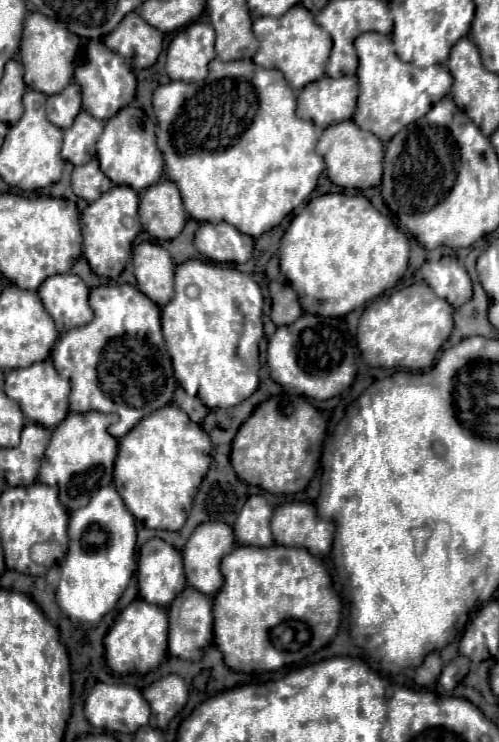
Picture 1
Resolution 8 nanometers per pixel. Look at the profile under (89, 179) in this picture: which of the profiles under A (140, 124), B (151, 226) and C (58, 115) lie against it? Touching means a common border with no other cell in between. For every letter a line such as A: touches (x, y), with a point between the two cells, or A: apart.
A: touches (100, 167)
B: apart
C: apart

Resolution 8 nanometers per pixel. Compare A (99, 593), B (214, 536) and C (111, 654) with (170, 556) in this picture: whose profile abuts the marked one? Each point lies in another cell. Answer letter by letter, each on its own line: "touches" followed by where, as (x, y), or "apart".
A: touches (137, 562)
B: touches (183, 567)
C: touches (151, 602)

